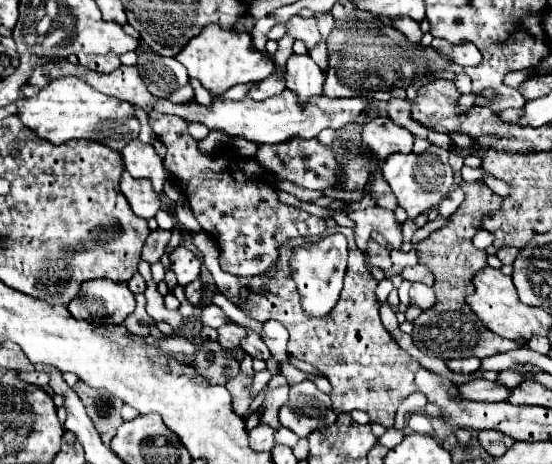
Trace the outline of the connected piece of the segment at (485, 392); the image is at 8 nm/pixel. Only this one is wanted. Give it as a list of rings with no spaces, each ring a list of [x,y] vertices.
[[[472,380],[458,386],[460,400],[484,400],[484,402],[498,402],[508,398],[508,388],[498,386],[496,382],[488,380]]]

